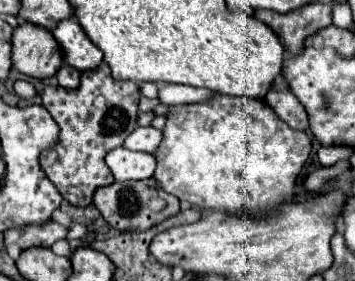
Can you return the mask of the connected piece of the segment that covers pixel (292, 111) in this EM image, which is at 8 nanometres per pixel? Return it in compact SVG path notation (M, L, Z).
M272 90L266 94L266 102L288 126L294 126L294 130L308 128L306 110L300 106L300 100L290 90L286 90L286 92Z

